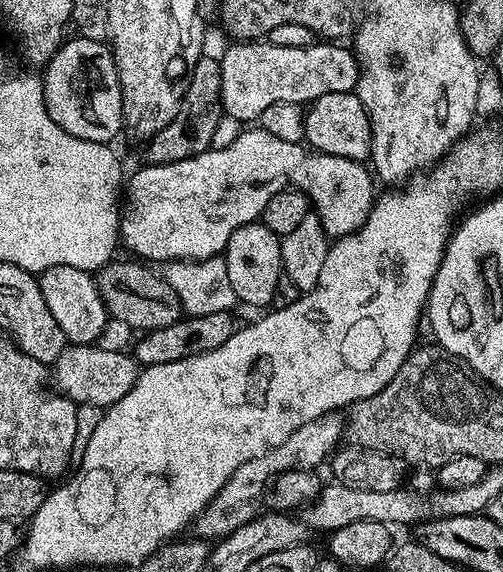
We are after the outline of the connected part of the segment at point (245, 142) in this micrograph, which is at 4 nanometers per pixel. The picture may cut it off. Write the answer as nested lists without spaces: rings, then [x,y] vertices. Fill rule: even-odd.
[[[260,127],[246,128],[239,135],[239,139],[235,139],[235,143],[231,143],[231,147],[223,147],[222,149],[210,148],[206,153],[196,153],[193,157],[188,157],[182,161],[175,163],[167,163],[166,165],[151,165],[148,163],[142,164],[142,169],[134,175],[133,178],[128,178],[127,192],[123,197],[123,208],[121,209],[121,227],[119,230],[119,241],[122,246],[125,245],[130,249],[134,258],[140,259],[145,263],[157,263],[153,261],[161,261],[160,263],[172,263],[174,261],[205,261],[208,257],[215,257],[224,254],[227,243],[231,239],[231,235],[235,235],[235,231],[239,231],[239,227],[244,225],[254,224],[262,216],[267,203],[275,195],[288,190],[292,187],[294,190],[300,191],[310,202],[315,203],[315,216],[321,220],[325,233],[330,239],[338,239],[347,237],[352,233],[365,226],[365,221],[369,218],[369,213],[373,210],[375,200],[375,192],[373,193],[373,185],[375,186],[375,177],[372,172],[362,162],[352,161],[351,159],[343,159],[335,155],[327,155],[326,153],[316,152],[304,144],[287,142],[286,139],[279,139],[278,136],[269,134],[268,131]]]

